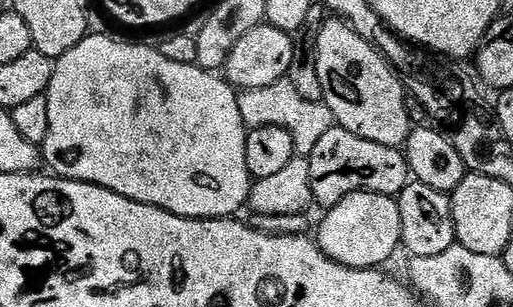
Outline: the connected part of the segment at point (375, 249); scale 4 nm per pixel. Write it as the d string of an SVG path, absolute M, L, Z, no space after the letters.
M357 191L325 212L316 242L329 259L345 267L369 271L381 268L402 247L400 209L393 195Z

